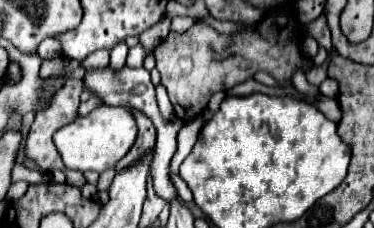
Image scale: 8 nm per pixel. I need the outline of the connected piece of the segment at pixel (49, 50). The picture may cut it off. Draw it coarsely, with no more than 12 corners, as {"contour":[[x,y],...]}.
{"contour":[[45,38],[37,54],[41,60],[61,58],[59,40]]}

